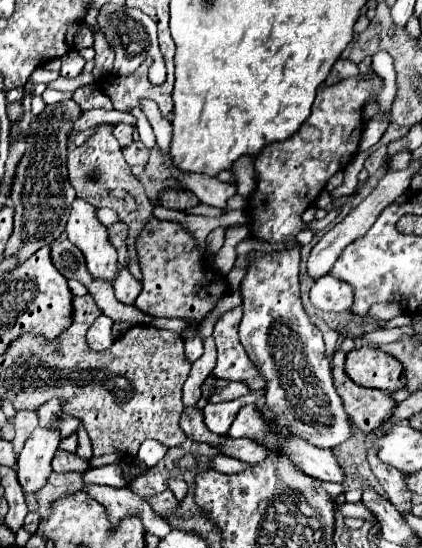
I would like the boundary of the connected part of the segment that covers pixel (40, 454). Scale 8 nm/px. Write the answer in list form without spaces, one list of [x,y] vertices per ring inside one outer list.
[[[36,427],[28,437],[18,457],[18,481],[26,493],[34,493],[46,485],[52,473],[52,455],[58,449],[60,437],[54,429]]]

